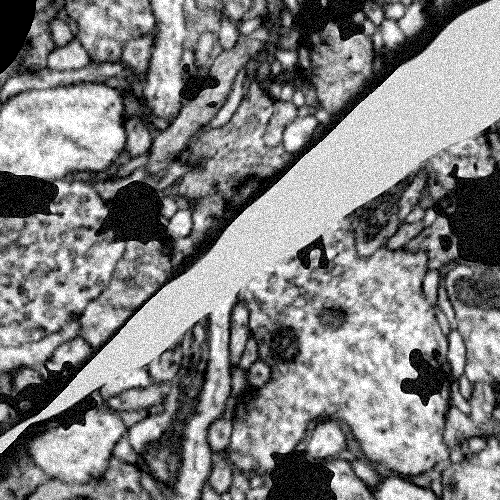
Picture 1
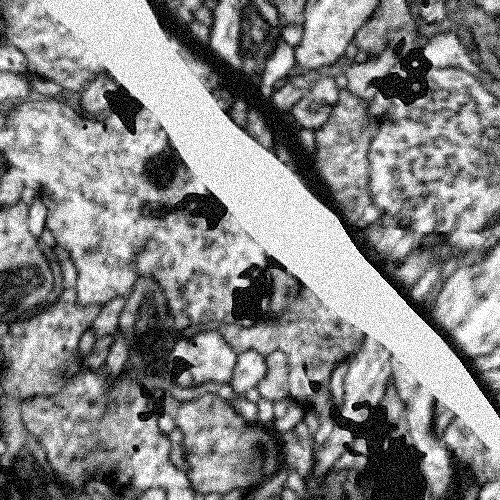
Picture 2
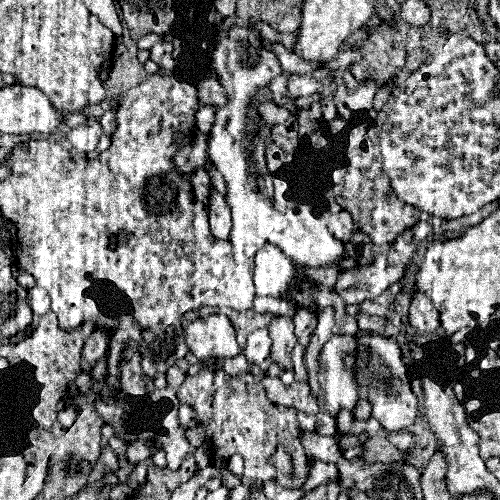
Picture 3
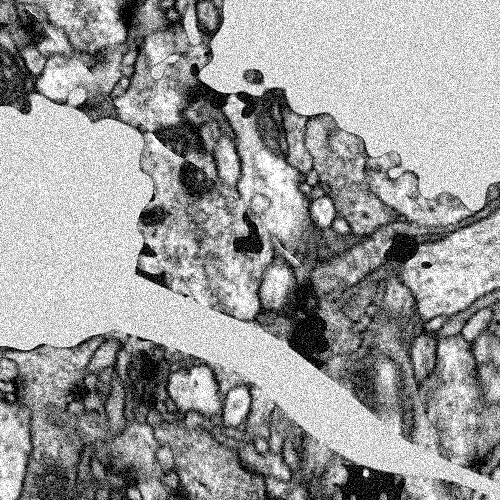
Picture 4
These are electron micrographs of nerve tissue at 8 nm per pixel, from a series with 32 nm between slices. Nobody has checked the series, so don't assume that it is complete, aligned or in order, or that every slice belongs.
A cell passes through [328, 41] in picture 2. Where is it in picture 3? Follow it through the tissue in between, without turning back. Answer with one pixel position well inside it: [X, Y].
[334, 12]

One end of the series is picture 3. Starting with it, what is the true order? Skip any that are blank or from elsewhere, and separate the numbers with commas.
3, 4, 1, 2

